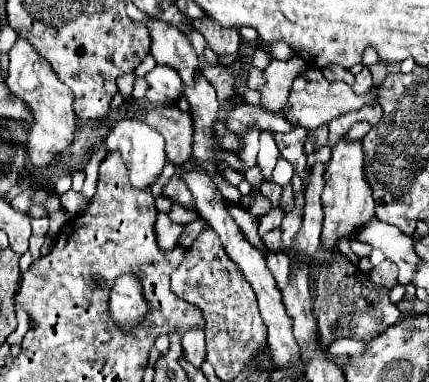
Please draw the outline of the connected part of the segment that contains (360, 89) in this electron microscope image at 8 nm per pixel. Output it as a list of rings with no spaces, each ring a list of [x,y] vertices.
[[[365,67],[357,77],[355,77],[355,85],[353,85],[353,91],[355,91],[355,95],[365,95],[369,89],[371,89],[371,85],[373,85],[373,77],[371,77],[371,73],[369,73],[369,69]]]

